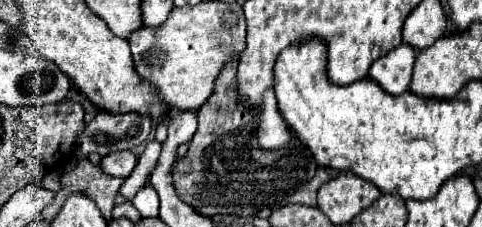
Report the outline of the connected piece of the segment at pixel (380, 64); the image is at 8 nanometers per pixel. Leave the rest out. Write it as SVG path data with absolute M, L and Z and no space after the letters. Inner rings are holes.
M400 44L398 48L394 48L394 52L388 52L370 66L370 78L376 80L388 94L402 94L410 86L414 60L414 48Z

